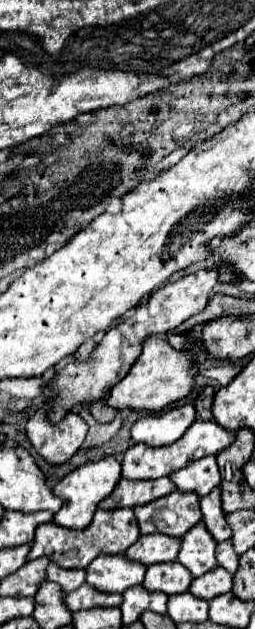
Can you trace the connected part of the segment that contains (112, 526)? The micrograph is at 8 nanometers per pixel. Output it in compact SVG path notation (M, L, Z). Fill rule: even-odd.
M131 508L111 512L97 510L93 522L83 530L67 530L53 522L39 526L35 530L35 542L31 546L31 552L27 554L27 560L47 556L49 560L55 560L61 568L87 568L101 554L123 554L131 544L139 540L139 536L139 524Z

